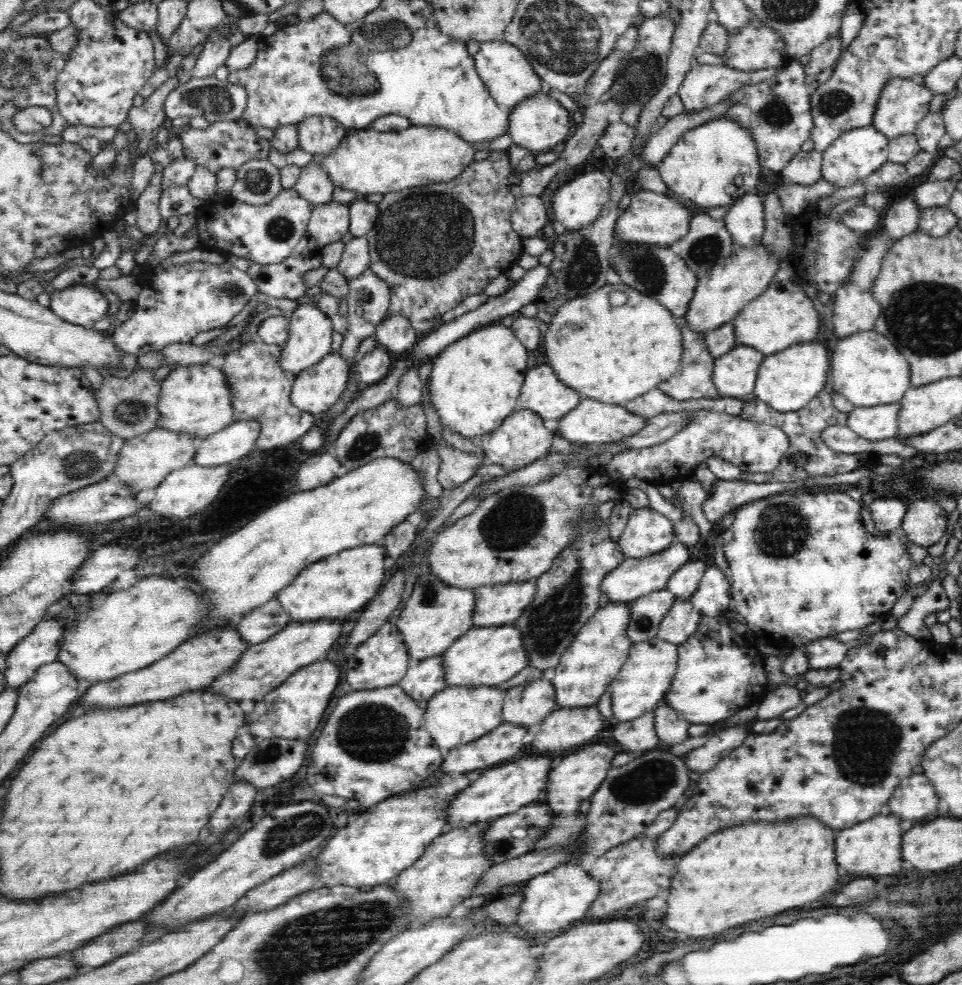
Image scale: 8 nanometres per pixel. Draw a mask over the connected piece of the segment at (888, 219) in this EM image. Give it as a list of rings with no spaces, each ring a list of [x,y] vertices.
[[[904,196],[886,208],[882,223],[884,231],[895,241],[919,229],[920,208],[915,198]]]

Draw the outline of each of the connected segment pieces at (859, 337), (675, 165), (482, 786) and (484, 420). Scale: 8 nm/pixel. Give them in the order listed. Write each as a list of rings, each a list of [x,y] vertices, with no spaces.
[[[858,332],[842,338],[832,354],[834,392],[846,397],[855,407],[898,403],[911,387],[910,364],[888,338],[878,332]]]
[[[724,116],[711,119],[682,136],[668,156],[660,162],[661,179],[669,190],[699,206],[731,205],[746,192],[752,192],[759,182],[760,163],[756,143],[750,129]]]
[[[528,756],[514,764],[492,768],[472,782],[464,792],[451,800],[446,810],[447,829],[467,828],[478,824],[490,824],[498,818],[521,810],[527,804],[542,799],[547,776],[555,762],[546,756]]]
[[[499,320],[486,324],[457,342],[451,343],[441,354],[432,360],[433,368],[429,376],[429,394],[438,420],[445,430],[457,432],[464,438],[484,436],[496,430],[506,416],[517,407],[527,370],[528,350],[518,340],[512,328],[506,328]]]

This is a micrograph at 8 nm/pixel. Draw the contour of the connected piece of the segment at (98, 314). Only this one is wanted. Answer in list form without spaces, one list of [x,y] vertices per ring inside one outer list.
[[[82,284],[54,290],[49,307],[56,316],[70,324],[92,327],[108,315],[110,303],[104,293],[92,284]]]

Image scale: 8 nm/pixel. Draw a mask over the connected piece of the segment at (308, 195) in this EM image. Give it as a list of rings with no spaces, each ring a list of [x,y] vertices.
[[[313,159],[302,167],[300,178],[294,187],[303,199],[313,206],[330,202],[335,188],[324,169]]]

